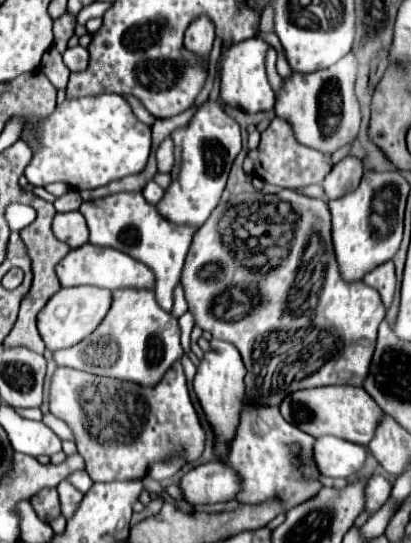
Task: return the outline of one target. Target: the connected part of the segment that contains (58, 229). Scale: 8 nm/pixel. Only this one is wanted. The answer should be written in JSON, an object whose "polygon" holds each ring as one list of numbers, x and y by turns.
{"polygon":[[79,210,57,214,53,220,53,234,57,240,69,244,71,248,79,248,89,242,89,228]]}

